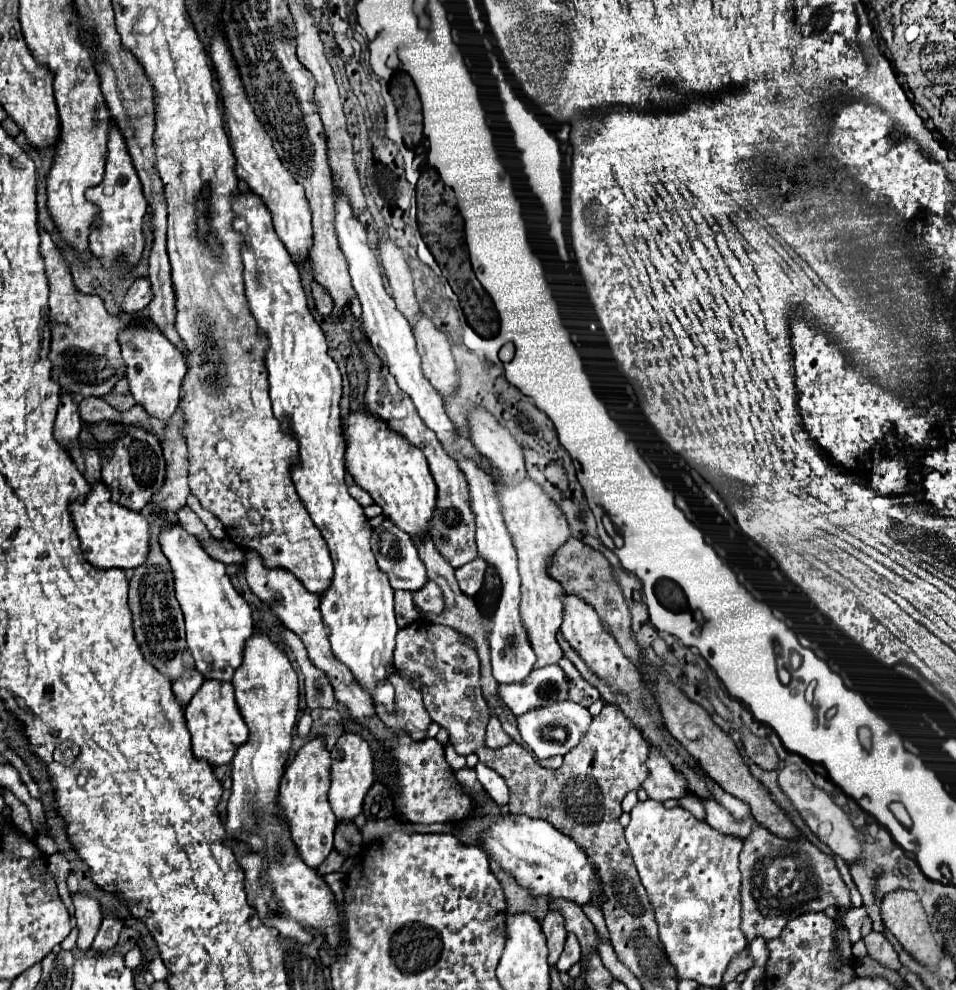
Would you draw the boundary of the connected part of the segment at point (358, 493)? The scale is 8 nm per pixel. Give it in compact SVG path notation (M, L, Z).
M353 484L353 486L349 488L349 494L351 494L361 506L369 506L369 504L373 504L373 498L369 496L369 492L365 492L365 490L359 488L357 484Z

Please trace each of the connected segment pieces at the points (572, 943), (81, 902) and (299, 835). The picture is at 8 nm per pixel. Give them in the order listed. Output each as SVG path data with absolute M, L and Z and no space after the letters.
M569 934L567 936L567 942L565 942L565 950L557 962L557 970L559 972L567 972L573 964L577 964L581 960L581 948L579 948L579 942L577 942L577 936Z
M85 892L71 894L71 900L73 900L73 906L75 906L75 920L77 920L77 928L79 928L77 948L87 950L91 946L97 930L99 930L103 910L101 910L99 902Z
M317 736L305 742L303 748L295 754L295 758L289 762L279 788L279 804L291 826L291 838L297 844L301 858L311 868L317 868L333 850L333 832L337 820L327 802L329 784L331 784L331 758L329 750L325 748L323 736Z

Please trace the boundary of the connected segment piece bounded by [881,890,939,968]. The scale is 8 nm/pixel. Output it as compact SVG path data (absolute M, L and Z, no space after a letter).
M893 890L889 894L883 896L881 902L881 918L887 930L891 930L891 934L901 942L901 946L921 964L935 968L939 962L939 952L937 952L937 944L935 938L931 934L931 928L927 924L927 916L925 910L921 906L919 896L913 890Z

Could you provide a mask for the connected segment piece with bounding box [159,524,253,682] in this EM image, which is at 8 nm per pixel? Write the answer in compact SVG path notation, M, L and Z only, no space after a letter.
M181 524L165 528L159 534L161 550L171 562L175 576L175 594L185 614L187 646L195 658L197 672L207 680L231 682L237 668L243 664L245 642L253 636L251 608L245 598L233 588L225 564L213 560L197 542L195 536L185 532Z

